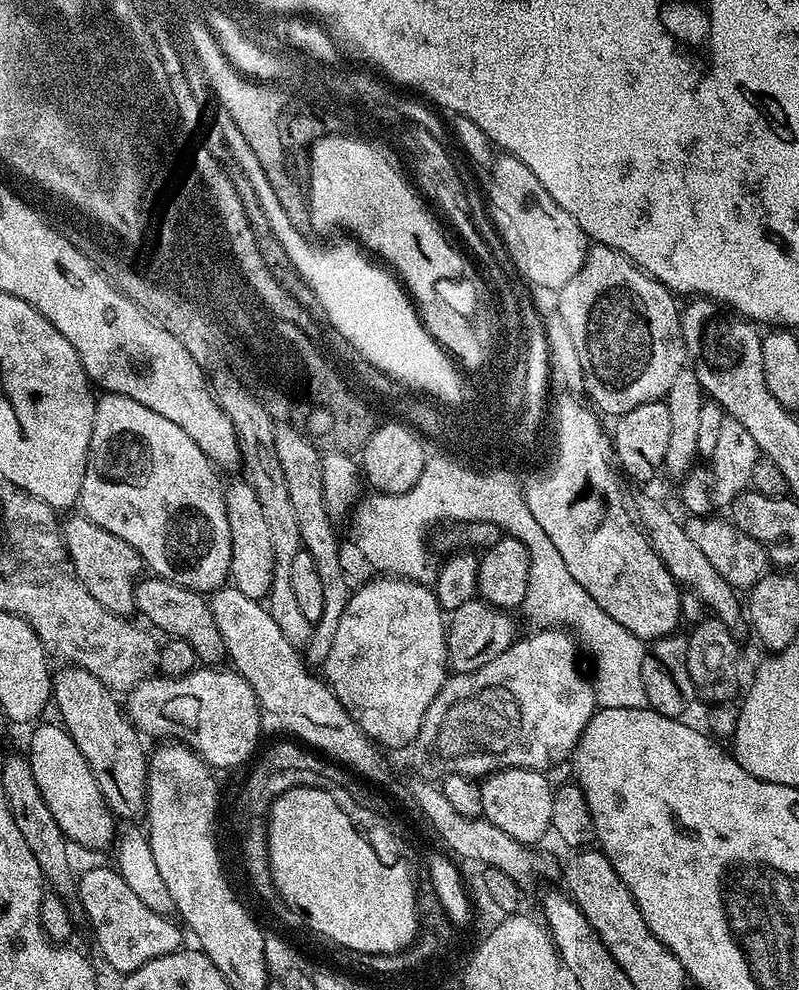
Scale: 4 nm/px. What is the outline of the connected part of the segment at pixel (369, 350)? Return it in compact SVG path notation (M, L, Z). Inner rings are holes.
M220 110L215 113L214 120L224 124L224 132L232 132L232 140L236 140L236 148L240 148L236 157L240 156L240 164L248 168L242 175L243 179L247 187L254 190L254 194L260 192L258 202L264 200L262 214L266 214L266 222L270 222L274 238L278 238L278 242L288 248L288 256L296 260L296 268L300 268L300 272L312 280L312 288L320 292L320 300L324 300L328 316L336 320L336 328L340 328L340 332L344 332L344 336L348 336L348 340L352 340L352 344L356 344L364 356L375 360L380 368L388 369L388 372L395 373L400 379L408 380L408 384L424 384L428 392L452 392L452 384L460 384L460 379L456 372L452 372L452 364L448 364L448 360L436 352L436 343L428 340L422 326L417 325L408 304L404 304L404 296L396 292L396 284L392 284L388 276L375 272L373 267L365 263L365 259L354 253L352 242L332 244L329 248L311 244L304 237L305 233L293 226L290 218L286 218L278 198L274 198L274 190L266 174L262 174L262 166L258 164L254 150L250 150L250 142L246 142L245 135L238 132L234 118Z

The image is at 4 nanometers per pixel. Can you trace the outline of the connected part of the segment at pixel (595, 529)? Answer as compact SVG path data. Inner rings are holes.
M568 392L553 404L551 401L552 457L545 468L522 480L526 502L558 554L562 554L570 574L574 574L574 582L611 620L626 626L630 634L645 642L673 635L682 624L682 589L666 570L633 513L623 508L621 477L614 467L609 433L600 425L601 417L583 399Z

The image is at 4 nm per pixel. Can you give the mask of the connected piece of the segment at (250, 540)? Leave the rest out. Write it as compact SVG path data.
M239 478L224 489L226 502L226 518L230 522L230 538L232 539L232 553L230 554L230 584L231 587L242 590L246 598L263 601L268 595L272 579L274 578L274 549L270 543L270 533L266 517L262 514L262 502L258 502L258 494L249 486L247 479Z

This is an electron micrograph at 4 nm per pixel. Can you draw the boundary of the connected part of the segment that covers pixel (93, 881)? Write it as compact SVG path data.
M115 867L88 868L84 873L81 871L78 876L78 899L83 915L88 915L88 924L92 927L93 934L96 935L96 944L100 947L105 962L114 971L120 972L119 974L127 974L138 970L148 960L165 956L171 952L181 951L183 944L180 943L183 942L185 936L181 925L175 919L158 914L154 910L150 910L150 906L145 906L134 895L134 890L130 890L130 886L126 886L126 882Z

